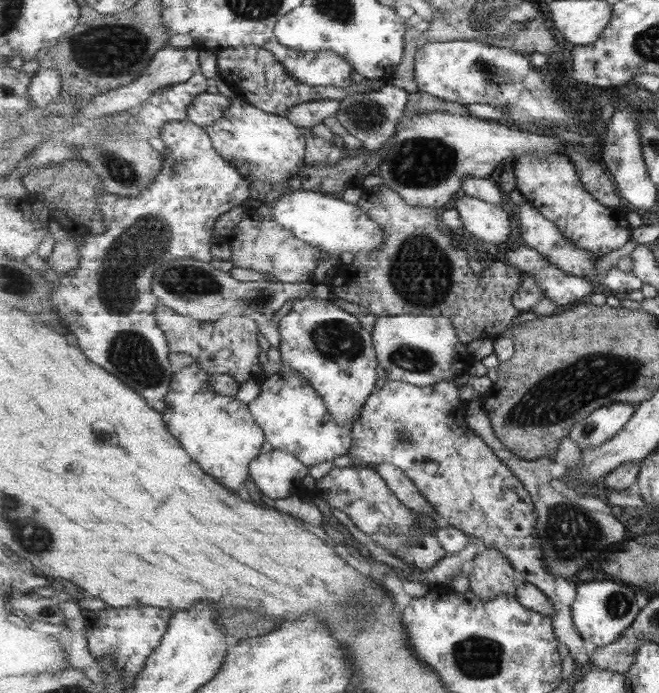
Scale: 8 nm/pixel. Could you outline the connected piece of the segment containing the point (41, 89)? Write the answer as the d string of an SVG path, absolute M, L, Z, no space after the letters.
M37 70L32 75L32 86L30 93L32 100L37 107L51 106L61 98L61 76L57 70Z

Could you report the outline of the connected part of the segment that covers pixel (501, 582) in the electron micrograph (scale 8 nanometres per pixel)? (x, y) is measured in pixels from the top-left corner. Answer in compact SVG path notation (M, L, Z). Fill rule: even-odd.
M483 546L481 550L482 553L473 560L470 596L489 602L500 594L512 594L515 570L511 561L496 548Z

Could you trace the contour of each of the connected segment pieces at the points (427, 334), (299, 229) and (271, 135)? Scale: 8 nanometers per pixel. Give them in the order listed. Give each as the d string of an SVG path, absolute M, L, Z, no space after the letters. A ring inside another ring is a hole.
M381 316L372 338L387 378L420 387L453 380L457 375L468 373L475 362L470 357L472 346L461 342L453 322L445 316Z
M301 189L284 194L272 204L268 204L268 207L273 219L296 233L307 244L323 250L326 258L339 258L343 252L350 252L354 256L368 254L368 252L381 249L386 240L381 224L373 220L373 217L359 205L342 200L340 195Z
M238 96L224 110L223 118L206 126L214 147L237 170L253 182L281 184L300 174L306 165L308 141L301 128L287 117L265 112L264 109L243 102Z

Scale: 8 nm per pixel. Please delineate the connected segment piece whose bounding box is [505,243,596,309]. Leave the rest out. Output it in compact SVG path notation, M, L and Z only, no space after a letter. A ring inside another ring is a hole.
M529 244L518 245L505 253L507 264L520 271L533 273L538 283L545 289L545 296L553 300L561 309L569 308L591 297L595 291L595 282L588 278L573 276L557 265L552 264L547 256Z

